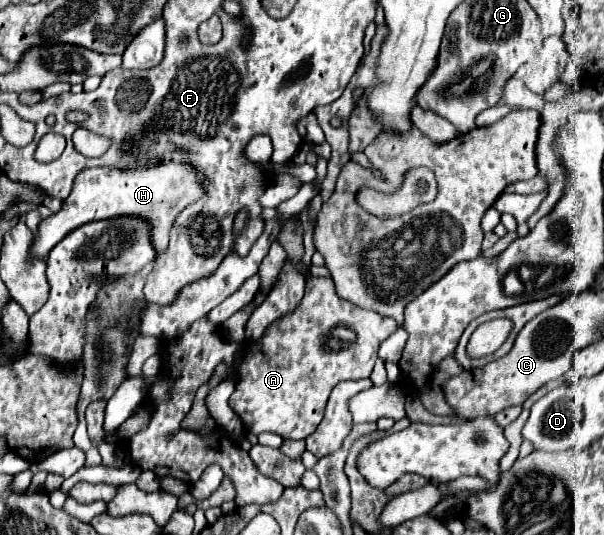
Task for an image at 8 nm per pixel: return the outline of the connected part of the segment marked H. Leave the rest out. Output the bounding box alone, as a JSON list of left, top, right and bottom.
[29,153,203,259]

